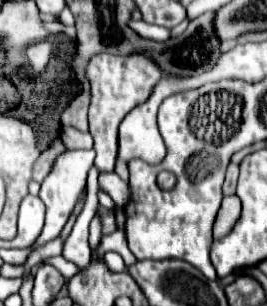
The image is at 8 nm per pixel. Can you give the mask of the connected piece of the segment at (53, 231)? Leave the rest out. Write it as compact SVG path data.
M66 150L65 154L61 154L57 160L55 160L55 166L51 170L51 174L45 178L45 182L41 184L41 192L39 192L39 198L45 202L47 206L47 216L45 216L45 228L43 232L39 234L39 238L35 240L35 244L31 246L33 250L39 250L41 246L45 246L49 240L57 238L63 230L63 226L67 224L73 208L75 208L75 202L77 202L77 196L81 194L81 188L85 186L85 180L87 180L87 172L89 168L93 166L96 153L95 150Z

